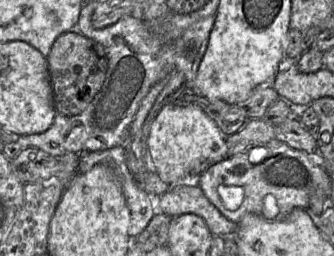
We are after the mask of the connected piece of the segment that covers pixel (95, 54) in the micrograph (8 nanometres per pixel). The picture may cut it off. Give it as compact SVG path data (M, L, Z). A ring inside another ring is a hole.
M68 31L55 40L47 62L56 112L65 116L83 112L100 90L106 76L108 58L104 47L79 32Z

